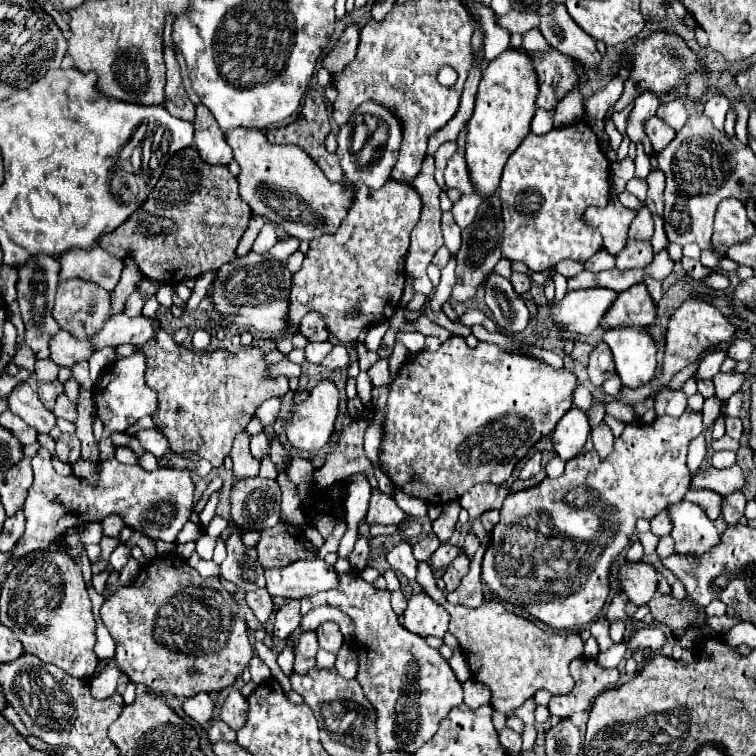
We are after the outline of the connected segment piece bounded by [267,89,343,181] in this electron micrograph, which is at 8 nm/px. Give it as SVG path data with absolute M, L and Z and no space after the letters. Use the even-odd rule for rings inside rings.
M311 89L311 91L305 95L305 103L303 103L303 107L301 107L299 117L297 117L291 125L287 125L287 127L269 129L267 139L269 139L271 143L299 145L299 147L323 169L323 173L327 175L327 179L331 179L331 181L341 181L341 179L343 179L343 169L341 169L341 165L339 165L339 157L333 155L333 153L327 153L327 149L325 149L325 137L329 135L329 131L331 131L331 125L329 125L327 107L325 107L325 101L323 101L323 91Z

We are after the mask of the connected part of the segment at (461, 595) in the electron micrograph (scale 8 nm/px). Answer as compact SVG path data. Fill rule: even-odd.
M479 547L479 551L471 559L471 569L463 577L461 585L447 595L447 601L453 605L465 605L465 607L481 607L485 597L483 597L483 585L479 581L479 569L481 569L481 559L483 559L485 547Z

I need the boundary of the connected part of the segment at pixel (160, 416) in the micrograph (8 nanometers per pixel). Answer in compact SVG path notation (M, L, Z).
M159 329L157 335L143 346L123 344L116 348L117 360L127 357L134 351L141 351L147 357L147 371L145 371L145 381L151 389L157 391L159 395L159 405L157 411L153 413L155 427L169 439L171 451L181 455L183 451L197 451L203 459L211 461L213 467L221 467L223 459L229 455L233 437L251 421L255 415L257 407L269 399L269 397L283 397L289 391L289 379L279 375L279 377L269 377L267 369L269 363L265 361L265 351L261 347L241 347L237 353L229 353L223 349L215 351L189 351L173 341L173 337L165 331Z

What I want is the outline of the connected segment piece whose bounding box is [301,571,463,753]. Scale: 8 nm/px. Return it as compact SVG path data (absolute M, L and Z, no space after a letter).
M347 571L339 575L339 587L301 599L301 613L313 607L331 605L347 613L355 623L353 649L359 657L357 681L377 711L377 729L381 751L405 749L415 753L435 733L449 709L463 703L463 689L449 663L431 649L423 637L407 631L391 609L391 591L377 589L359 573Z

